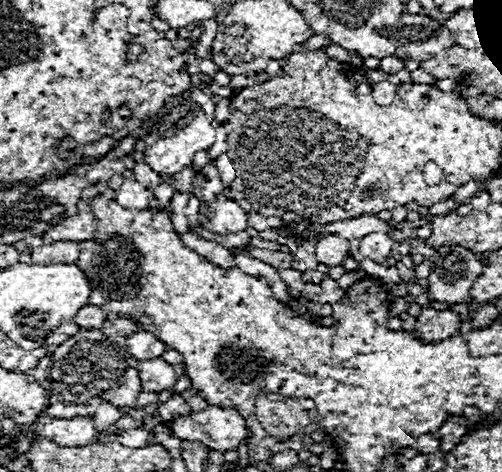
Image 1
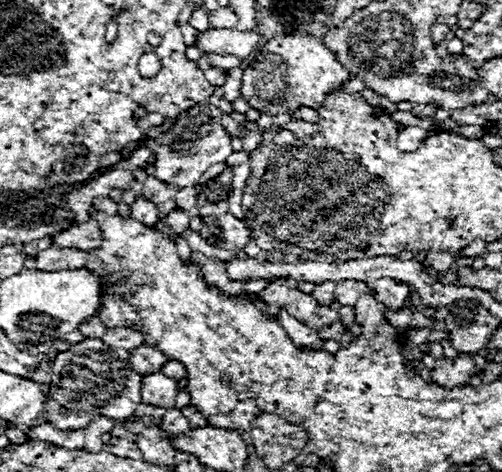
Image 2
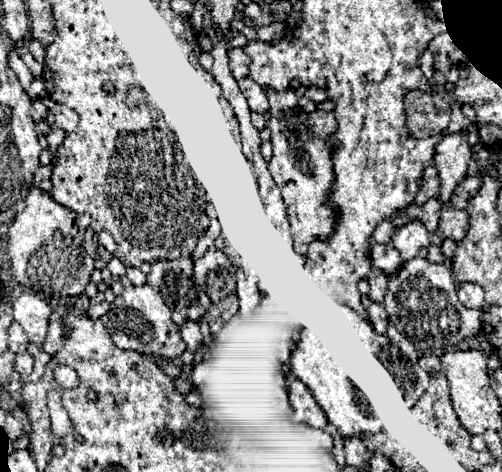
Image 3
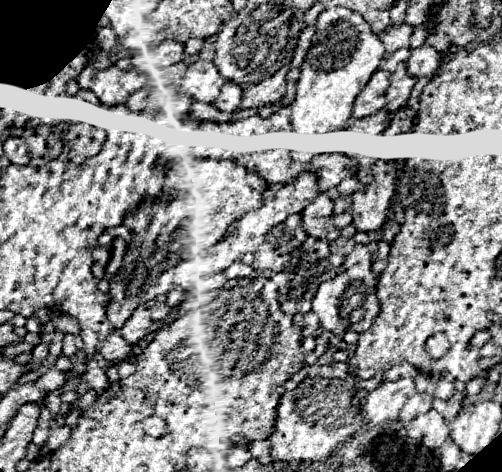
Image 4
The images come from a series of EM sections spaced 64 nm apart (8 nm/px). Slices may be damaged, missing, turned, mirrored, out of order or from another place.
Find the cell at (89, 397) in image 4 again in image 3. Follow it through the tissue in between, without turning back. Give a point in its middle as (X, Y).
(184, 6)

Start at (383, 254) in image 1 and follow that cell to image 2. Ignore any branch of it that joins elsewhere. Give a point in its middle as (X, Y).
(392, 292)

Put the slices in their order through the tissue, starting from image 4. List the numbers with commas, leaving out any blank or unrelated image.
4, 3, 2, 1

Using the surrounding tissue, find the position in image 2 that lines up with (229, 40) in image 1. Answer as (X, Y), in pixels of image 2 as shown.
(258, 75)

